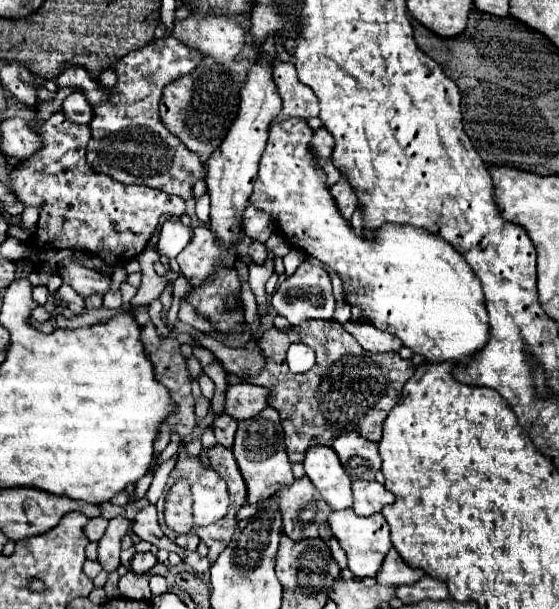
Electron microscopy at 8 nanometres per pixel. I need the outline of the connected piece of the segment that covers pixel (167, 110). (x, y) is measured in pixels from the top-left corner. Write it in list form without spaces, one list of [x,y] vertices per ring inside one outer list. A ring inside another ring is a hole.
[[[216,64],[216,66],[200,66],[192,74],[180,76],[164,88],[164,94],[160,100],[160,118],[164,126],[176,138],[180,138],[188,150],[200,156],[202,164],[208,160],[212,150],[220,146],[222,138],[228,134],[236,118],[242,82],[244,82],[244,76],[234,74],[226,70],[224,66]],[[190,92],[192,92],[192,102],[190,102]]]

